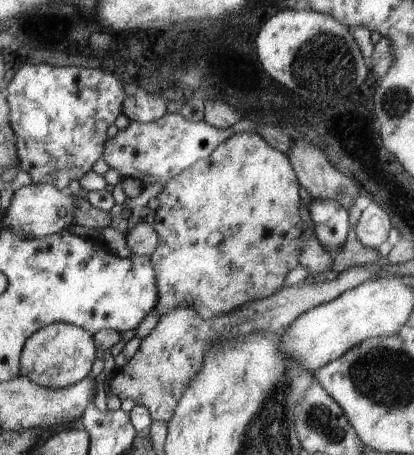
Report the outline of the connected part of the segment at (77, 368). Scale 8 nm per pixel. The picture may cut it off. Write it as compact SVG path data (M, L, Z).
M50 323L31 335L20 357L20 376L47 389L63 389L79 383L90 374L96 360L92 333L68 323Z

